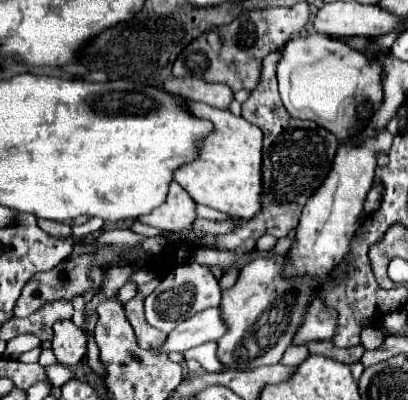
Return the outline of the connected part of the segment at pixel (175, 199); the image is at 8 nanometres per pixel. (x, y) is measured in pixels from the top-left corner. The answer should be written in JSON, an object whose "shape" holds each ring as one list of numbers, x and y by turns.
{"shape":[[172,181,166,203,148,217,140,217,140,221,164,231,186,231,196,221,196,203,176,181]]}

